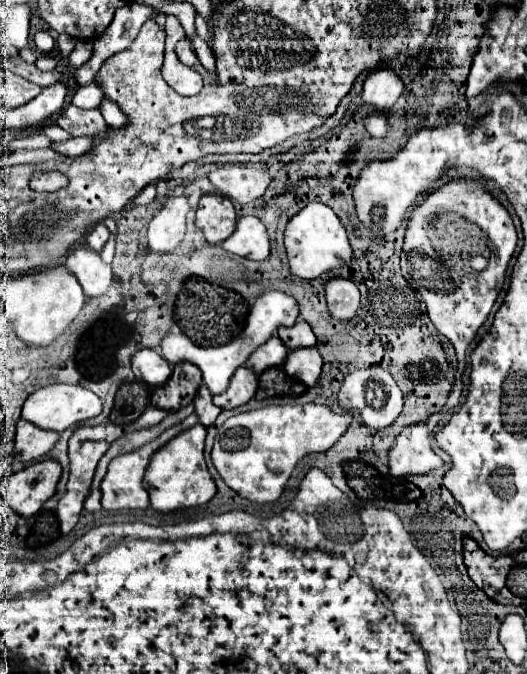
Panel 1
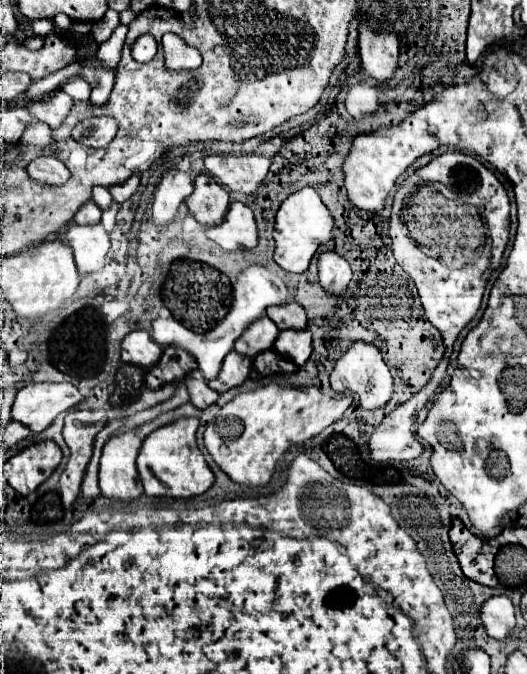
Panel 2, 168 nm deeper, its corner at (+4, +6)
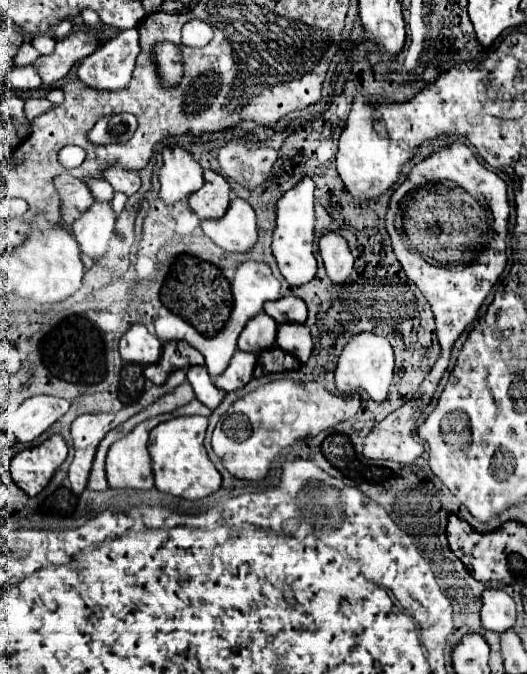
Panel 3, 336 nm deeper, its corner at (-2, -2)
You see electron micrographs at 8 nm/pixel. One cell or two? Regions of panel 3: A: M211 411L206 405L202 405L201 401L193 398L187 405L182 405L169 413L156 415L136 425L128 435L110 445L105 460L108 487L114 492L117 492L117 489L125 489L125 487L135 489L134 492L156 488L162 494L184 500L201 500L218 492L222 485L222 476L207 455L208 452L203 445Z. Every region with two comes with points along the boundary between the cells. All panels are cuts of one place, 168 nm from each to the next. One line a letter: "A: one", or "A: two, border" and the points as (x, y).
A: two, border (208, 417), (201, 414), (175, 416), (159, 422), (150, 431), (147, 449), (154, 487)

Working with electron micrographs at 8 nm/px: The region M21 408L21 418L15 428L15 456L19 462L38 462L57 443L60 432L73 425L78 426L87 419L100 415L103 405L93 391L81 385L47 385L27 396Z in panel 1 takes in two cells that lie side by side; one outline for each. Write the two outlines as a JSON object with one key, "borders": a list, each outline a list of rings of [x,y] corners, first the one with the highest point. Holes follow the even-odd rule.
{"borders":[[[[47,385],[27,396],[21,408],[21,418],[46,431],[62,432],[73,425],[78,426],[87,419],[100,415],[103,405],[93,391],[81,385]]],[[[20,419],[16,426],[14,447],[15,456],[19,462],[38,462],[47,456],[47,453],[57,443],[60,433],[46,431],[33,425],[30,421]]]]}

